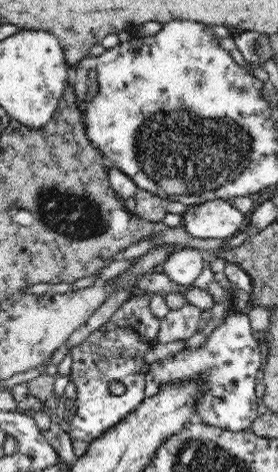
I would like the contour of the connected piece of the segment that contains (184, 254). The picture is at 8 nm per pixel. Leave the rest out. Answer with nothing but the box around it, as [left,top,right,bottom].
[161,247,205,285]

